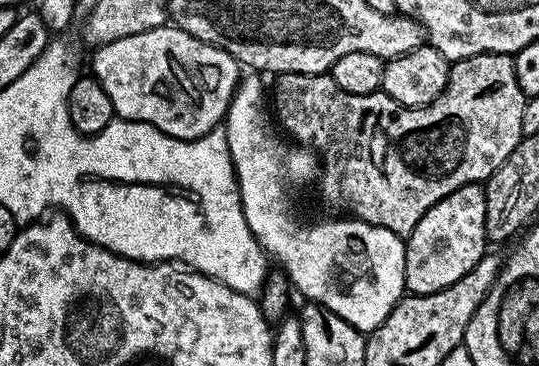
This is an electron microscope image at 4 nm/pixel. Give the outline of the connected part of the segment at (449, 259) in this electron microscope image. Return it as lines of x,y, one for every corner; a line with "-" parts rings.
469,183
456,193
444,197
420,217
416,229
405,240
406,291
411,295
436,293
467,275
488,251
486,237
486,188
482,183

